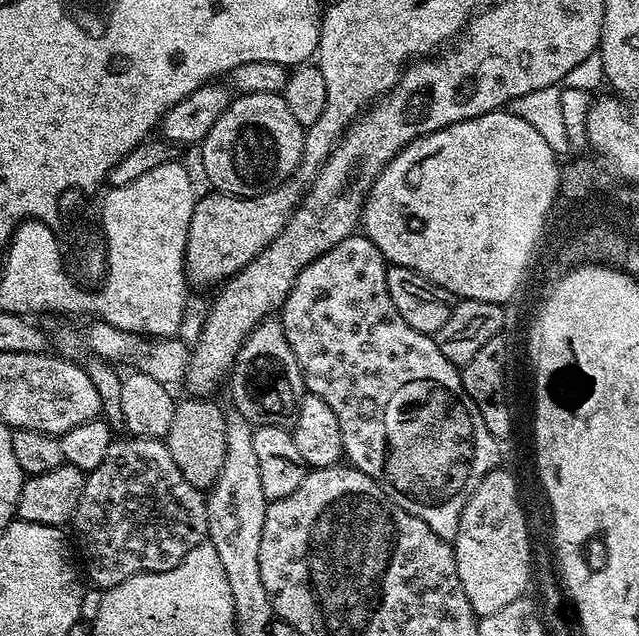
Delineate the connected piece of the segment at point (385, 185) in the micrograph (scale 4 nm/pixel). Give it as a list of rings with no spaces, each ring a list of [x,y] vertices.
[[[512,111],[484,113],[478,117],[448,125],[434,133],[425,133],[407,147],[403,147],[403,151],[399,151],[397,157],[391,159],[391,163],[387,163],[383,167],[383,171],[369,188],[369,193],[365,196],[365,203],[361,207],[359,225],[364,236],[369,237],[371,243],[375,243],[375,247],[379,247],[379,251],[385,256],[389,265],[407,267],[411,271],[431,279],[431,283],[443,287],[457,299],[506,303],[511,300],[511,290],[513,290],[516,276],[526,265],[535,239],[539,239],[546,228],[554,198],[558,194],[559,167],[557,171],[557,161],[559,161],[558,154],[553,153],[542,135],[539,135],[535,128],[517,117]]]

